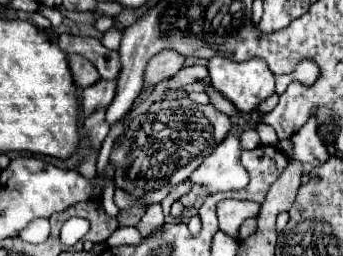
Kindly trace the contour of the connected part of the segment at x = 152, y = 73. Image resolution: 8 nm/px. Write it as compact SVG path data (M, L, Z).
M165 49L163 53L157 53L145 71L145 85L157 85L159 81L173 77L185 63L185 55L177 53L175 49Z

